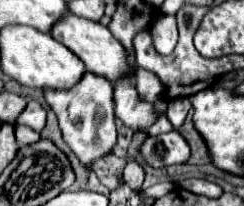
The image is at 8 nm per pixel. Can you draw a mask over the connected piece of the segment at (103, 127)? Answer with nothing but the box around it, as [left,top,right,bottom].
[43,72,117,164]

